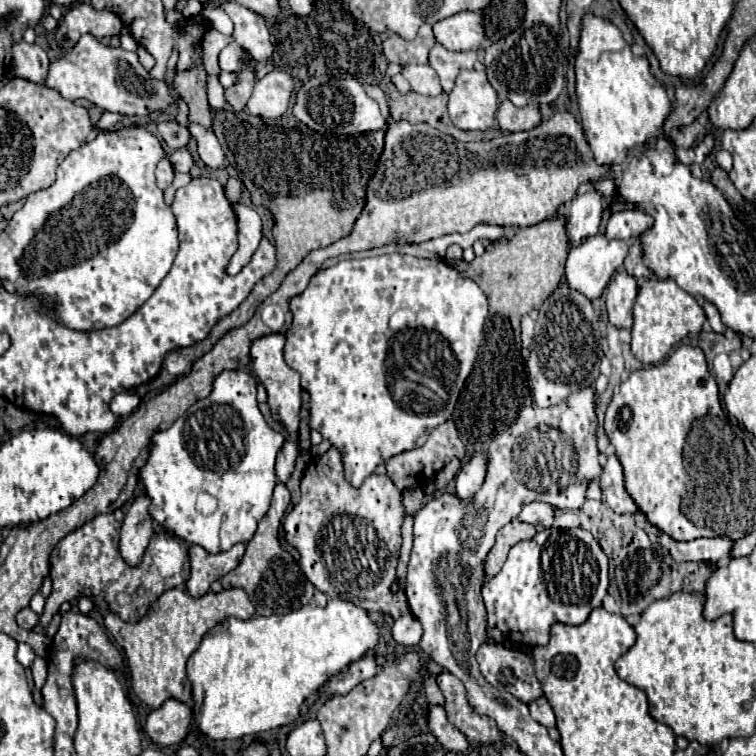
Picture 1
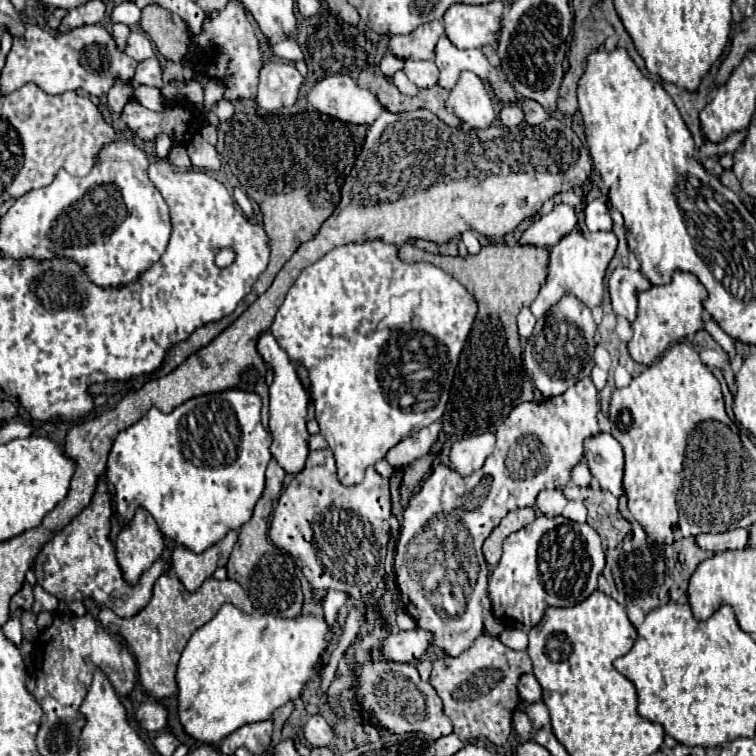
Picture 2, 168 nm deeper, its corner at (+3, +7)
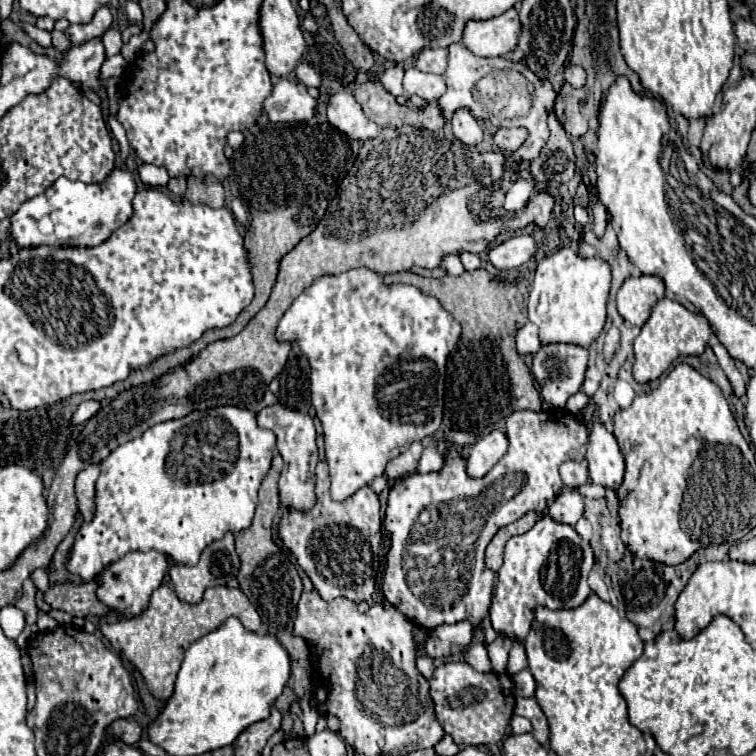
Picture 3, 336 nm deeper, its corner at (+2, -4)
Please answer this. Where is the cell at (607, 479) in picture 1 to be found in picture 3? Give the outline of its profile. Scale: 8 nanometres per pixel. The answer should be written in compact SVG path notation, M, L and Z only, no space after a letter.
M599 420L593 422L589 434L587 462L589 462L589 476L595 484L613 490L619 488L625 474L625 462L615 436L607 432Z

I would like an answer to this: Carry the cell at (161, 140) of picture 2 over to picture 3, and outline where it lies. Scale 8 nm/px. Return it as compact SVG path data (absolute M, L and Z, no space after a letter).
M143 164L141 170L137 170L139 180L145 186L165 186L169 182L169 174L165 168L161 166L153 166L153 164Z

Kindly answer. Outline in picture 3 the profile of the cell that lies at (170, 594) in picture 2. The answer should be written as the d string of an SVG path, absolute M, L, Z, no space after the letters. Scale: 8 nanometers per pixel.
M159 586L151 596L149 608L139 618L127 618L127 620L123 618L115 624L103 624L101 634L111 642L115 652L125 656L141 672L149 692L157 700L169 700L169 696L173 694L173 684L181 660L185 656L185 650L197 638L217 630L229 616L239 618L241 624L251 632L257 632L261 626L257 610L239 588L227 588L227 586L207 588L203 600L191 606L187 602L181 602L169 586Z

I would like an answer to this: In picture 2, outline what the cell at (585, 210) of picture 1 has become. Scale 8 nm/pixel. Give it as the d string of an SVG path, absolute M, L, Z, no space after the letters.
M558 203L548 215L542 215L538 221L528 225L528 229L522 233L518 243L554 247L576 225L578 225L576 209L566 203Z

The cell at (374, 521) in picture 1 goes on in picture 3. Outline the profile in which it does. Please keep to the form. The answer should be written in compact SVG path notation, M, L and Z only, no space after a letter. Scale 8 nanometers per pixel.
M327 462L317 464L317 504L309 512L285 510L279 524L279 538L297 558L297 564L311 578L323 600L345 596L353 602L371 600L375 590L373 558L381 540L381 506L377 494L365 486L343 502L333 502L329 496Z

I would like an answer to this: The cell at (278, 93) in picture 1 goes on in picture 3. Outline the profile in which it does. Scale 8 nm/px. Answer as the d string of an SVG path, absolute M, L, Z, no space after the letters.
M279 78L273 82L273 92L263 108L271 122L303 122L315 116L317 100L309 96L307 86L299 80Z

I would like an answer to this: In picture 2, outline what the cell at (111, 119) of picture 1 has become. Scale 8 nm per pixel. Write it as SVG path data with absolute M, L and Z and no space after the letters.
M114 85L112 91L108 93L108 107L114 111L114 113L122 113L124 105L128 103L130 95L132 95L132 85Z

